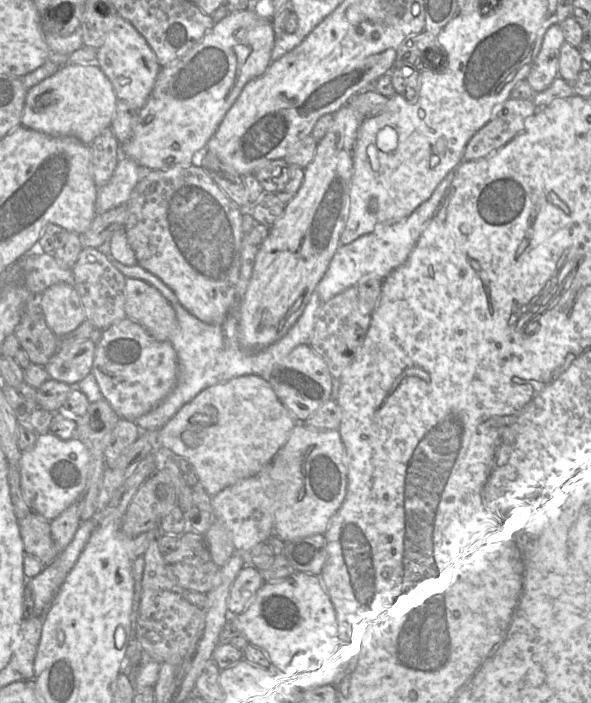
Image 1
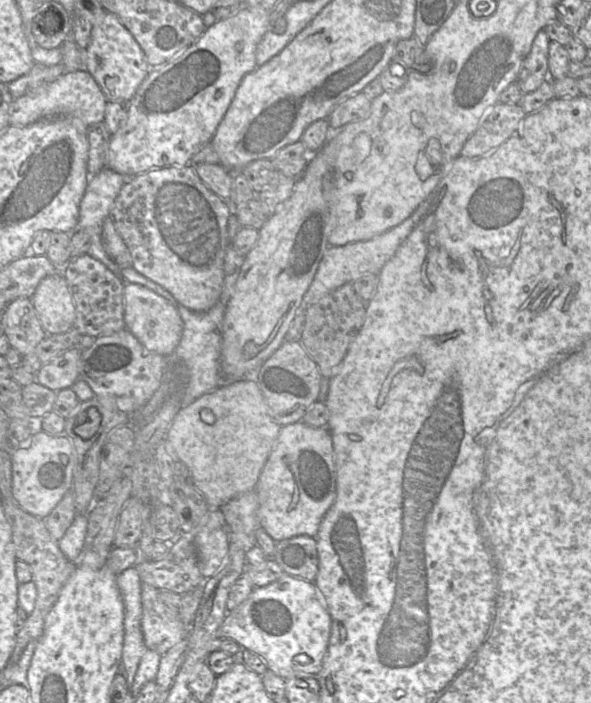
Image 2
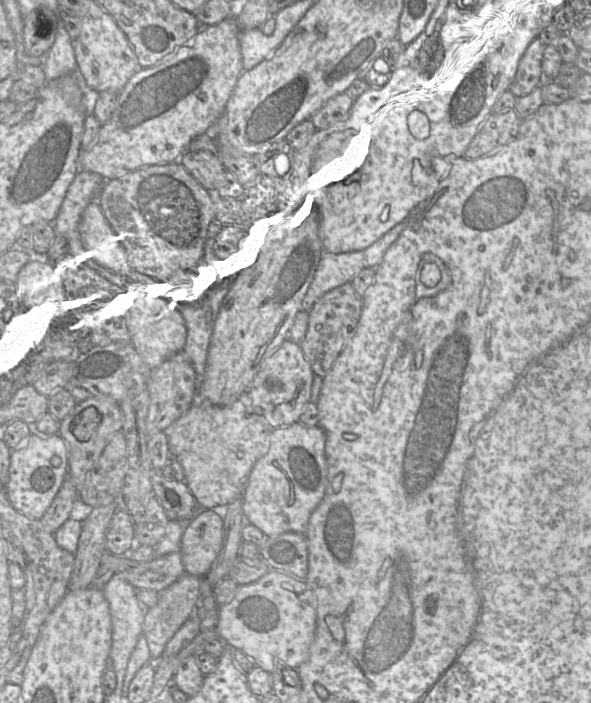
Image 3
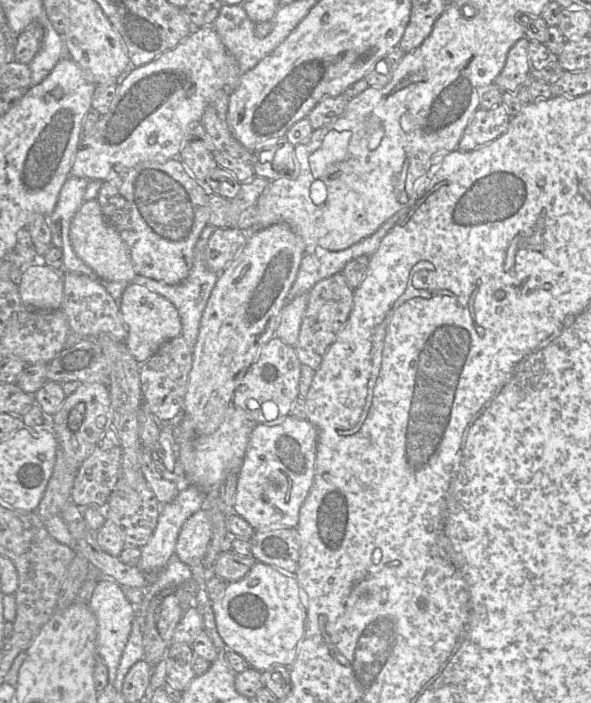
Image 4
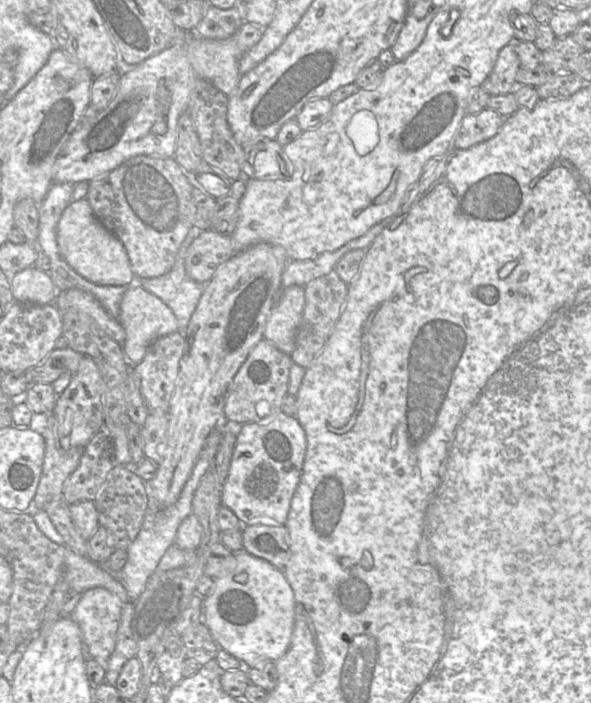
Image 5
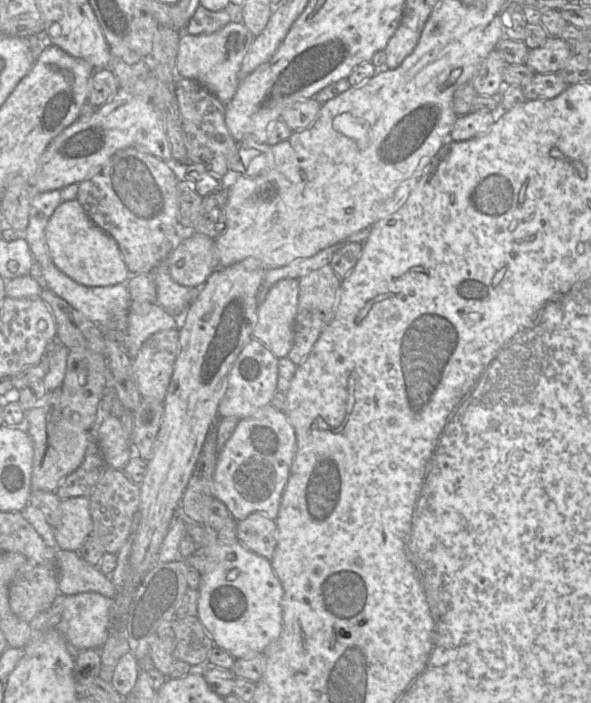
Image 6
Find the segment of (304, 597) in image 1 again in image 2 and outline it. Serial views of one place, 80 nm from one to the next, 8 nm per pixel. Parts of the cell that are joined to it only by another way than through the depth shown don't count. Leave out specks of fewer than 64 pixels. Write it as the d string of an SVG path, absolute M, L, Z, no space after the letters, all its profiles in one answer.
M284 574L265 586L256 586L240 605L227 611L219 630L243 649L259 655L268 670L282 678L317 676L323 667L331 616L313 581Z

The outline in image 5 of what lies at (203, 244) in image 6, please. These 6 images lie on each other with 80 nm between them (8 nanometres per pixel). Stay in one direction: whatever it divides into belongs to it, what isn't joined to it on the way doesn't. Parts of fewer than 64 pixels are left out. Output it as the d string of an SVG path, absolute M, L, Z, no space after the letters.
M211 229L203 231L195 238L185 254L185 271L195 282L207 284L215 271L226 261L235 255L235 249L231 235L222 235Z

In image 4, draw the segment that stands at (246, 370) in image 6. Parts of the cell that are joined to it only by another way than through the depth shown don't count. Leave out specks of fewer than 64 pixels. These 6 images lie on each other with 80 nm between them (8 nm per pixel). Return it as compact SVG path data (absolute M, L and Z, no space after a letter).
M278 337L271 338L260 350L256 362L249 368L235 390L233 404L241 408L257 424L277 425L290 415L293 402L299 396L301 362L296 347Z

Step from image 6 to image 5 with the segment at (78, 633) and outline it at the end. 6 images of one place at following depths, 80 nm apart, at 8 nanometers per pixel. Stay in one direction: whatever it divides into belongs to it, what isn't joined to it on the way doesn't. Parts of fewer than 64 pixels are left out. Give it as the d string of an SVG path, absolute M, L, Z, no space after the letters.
M95 587L82 593L70 617L78 624L87 653L106 671L108 660L115 648L116 634L123 609L123 602L102 587Z

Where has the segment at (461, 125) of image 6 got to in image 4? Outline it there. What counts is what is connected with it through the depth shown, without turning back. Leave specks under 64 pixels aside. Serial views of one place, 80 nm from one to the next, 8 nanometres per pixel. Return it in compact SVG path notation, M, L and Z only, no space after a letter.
M504 106L478 108L466 126L457 148L469 152L493 142L507 131L510 121L511 116Z

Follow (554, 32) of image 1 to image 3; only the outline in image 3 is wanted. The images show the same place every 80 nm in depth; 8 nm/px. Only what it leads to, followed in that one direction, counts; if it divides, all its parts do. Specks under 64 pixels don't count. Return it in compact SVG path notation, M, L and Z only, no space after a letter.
M535 37L519 60L515 77L509 85L509 90L516 97L531 93L542 83L544 78L541 67L543 50L543 42Z

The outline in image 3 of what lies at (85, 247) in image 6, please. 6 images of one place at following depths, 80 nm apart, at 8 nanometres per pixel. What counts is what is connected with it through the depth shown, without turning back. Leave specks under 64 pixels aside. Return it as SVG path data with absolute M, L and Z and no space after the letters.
M97 201L90 202L84 210L80 221L80 231L92 256L103 267L128 278L132 268L125 248Z

